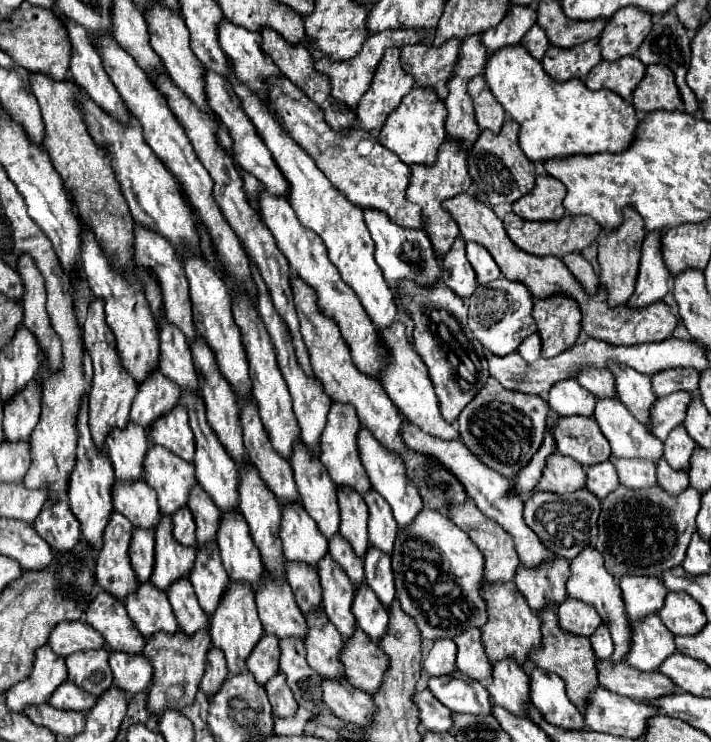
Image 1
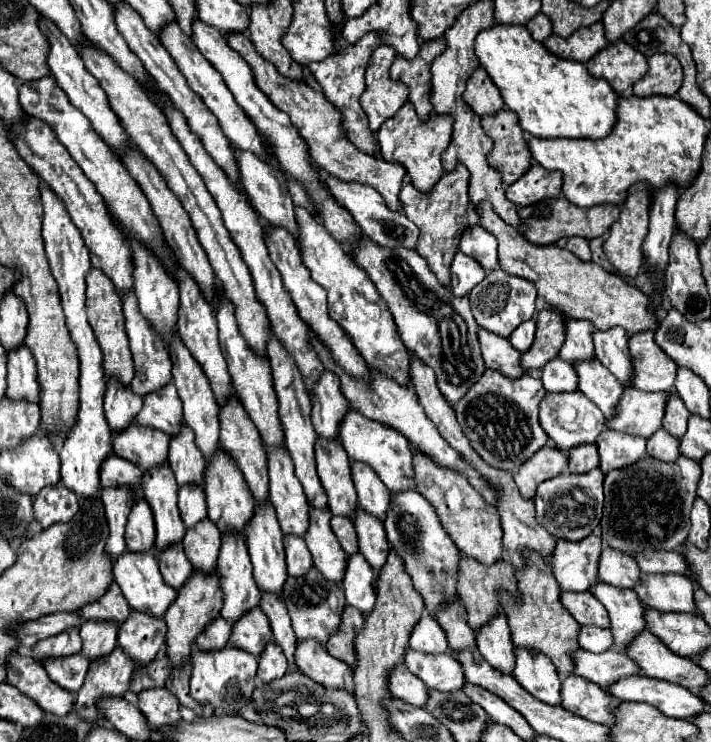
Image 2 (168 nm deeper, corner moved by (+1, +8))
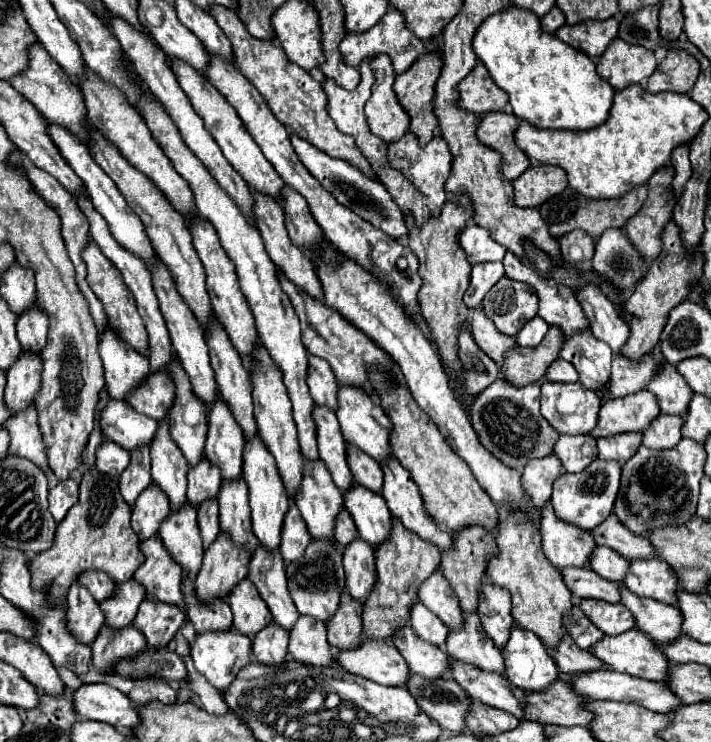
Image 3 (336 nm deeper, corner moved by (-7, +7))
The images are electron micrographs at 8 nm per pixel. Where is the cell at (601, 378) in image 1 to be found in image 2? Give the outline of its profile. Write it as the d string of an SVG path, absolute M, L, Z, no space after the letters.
M563 315L565 323L565 343L559 351L559 357L573 363L579 359L591 359L593 357L593 325L589 321L573 321L571 317Z

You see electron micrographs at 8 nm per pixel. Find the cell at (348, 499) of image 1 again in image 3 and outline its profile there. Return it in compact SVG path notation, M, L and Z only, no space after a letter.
M315 406L313 418L317 424L317 442L319 442L319 458L325 462L327 470L335 486L341 492L353 486L353 476L347 464L347 450L345 440L341 436L341 428L333 410L325 410L325 406Z

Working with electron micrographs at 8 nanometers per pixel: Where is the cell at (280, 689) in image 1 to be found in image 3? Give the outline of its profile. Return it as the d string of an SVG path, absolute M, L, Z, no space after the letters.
M271 624L257 638L253 638L253 656L257 662L267 666L281 666L287 658L289 632L281 630L281 626Z

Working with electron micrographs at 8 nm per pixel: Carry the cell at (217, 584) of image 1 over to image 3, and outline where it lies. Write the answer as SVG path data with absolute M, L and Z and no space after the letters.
M205 502L205 506L201 506L201 510L197 510L197 522L199 522L201 538L203 538L203 548L207 548L211 542L217 540L217 536L221 532L217 502Z

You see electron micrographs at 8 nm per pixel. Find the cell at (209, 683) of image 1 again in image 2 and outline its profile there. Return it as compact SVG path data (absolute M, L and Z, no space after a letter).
M217 617L205 627L205 633L201 633L201 637L197 637L197 647L201 651L223 649L229 641L229 635L231 635L229 621L225 621L223 617Z

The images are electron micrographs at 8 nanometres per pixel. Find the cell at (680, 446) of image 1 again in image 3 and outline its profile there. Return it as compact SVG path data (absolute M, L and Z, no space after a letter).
M663 362L661 370L655 374L655 380L647 386L647 390L651 390L659 398L659 406L663 414L681 416L681 418L687 416L693 390L689 390L685 378L681 378L681 374L677 374L675 366L671 366L669 362Z

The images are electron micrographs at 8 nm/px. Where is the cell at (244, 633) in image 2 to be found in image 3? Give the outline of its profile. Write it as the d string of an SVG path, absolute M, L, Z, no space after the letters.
M249 578L241 580L237 584L237 590L229 594L229 606L233 610L233 628L245 636L255 636L263 628L267 628L273 618L269 614L269 608L257 594L257 588Z

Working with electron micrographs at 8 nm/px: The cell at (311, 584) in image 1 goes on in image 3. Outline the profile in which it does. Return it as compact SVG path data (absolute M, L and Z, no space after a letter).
M291 506L285 514L283 522L283 534L281 534L281 554L285 562L297 562L303 558L307 546L311 544L311 536L307 532L307 526L301 518L301 512L297 506Z

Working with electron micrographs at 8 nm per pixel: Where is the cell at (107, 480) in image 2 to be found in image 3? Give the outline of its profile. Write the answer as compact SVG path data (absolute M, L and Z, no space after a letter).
M105 440L105 446L97 450L97 470L111 478L119 478L129 464L131 454L127 450L121 450L121 446L113 446L113 442Z

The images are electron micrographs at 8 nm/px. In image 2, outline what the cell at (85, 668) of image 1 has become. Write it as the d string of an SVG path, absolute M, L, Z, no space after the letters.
M85 621L81 625L81 639L83 649L81 653L89 659L105 657L109 655L117 643L115 643L115 629L119 625L113 625L113 621Z

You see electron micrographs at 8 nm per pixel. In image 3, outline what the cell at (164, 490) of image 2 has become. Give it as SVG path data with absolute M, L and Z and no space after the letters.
M165 420L161 422L161 434L157 434L151 446L151 476L155 486L159 486L169 498L173 512L185 504L183 490L187 490L187 472L189 466L185 456L169 438L169 424Z

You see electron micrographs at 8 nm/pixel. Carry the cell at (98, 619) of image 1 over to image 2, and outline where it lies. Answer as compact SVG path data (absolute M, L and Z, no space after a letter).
M111 583L107 593L93 601L91 605L81 607L83 619L97 619L97 621L125 621L129 617L129 603L125 601L121 589L117 583Z

